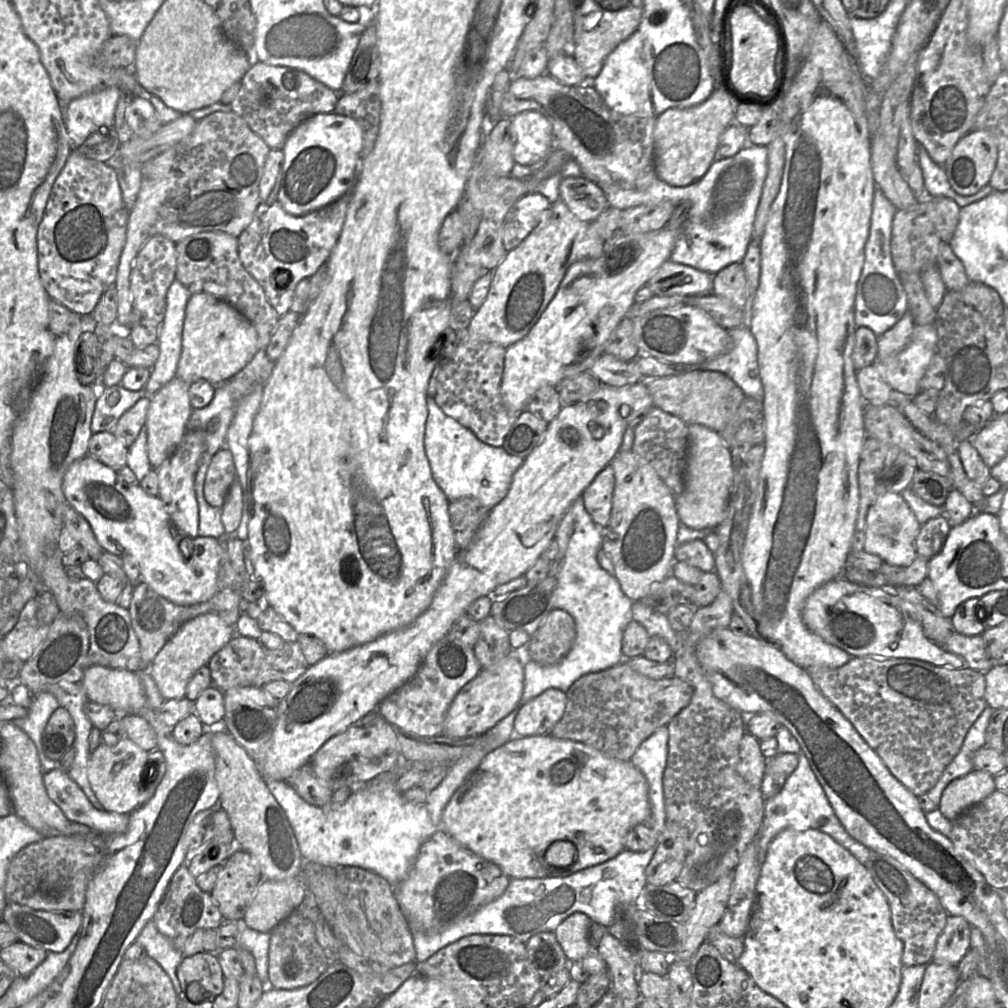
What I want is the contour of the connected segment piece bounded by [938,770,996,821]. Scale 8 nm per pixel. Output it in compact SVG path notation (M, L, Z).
M973 770L965 776L953 780L945 788L938 809L946 819L953 821L995 790L993 776L984 771Z

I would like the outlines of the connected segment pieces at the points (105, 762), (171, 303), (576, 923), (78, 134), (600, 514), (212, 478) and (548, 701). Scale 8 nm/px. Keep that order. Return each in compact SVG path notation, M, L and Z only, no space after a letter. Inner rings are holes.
M127 737L114 746L100 743L91 754L88 766L88 779L93 792L104 810L120 814L131 814L142 805L142 796L147 789L136 789L144 772L150 777L150 766L147 762L149 752L137 746Z
M175 279L166 294L166 309L158 332L159 357L151 368L144 393L154 394L176 377L176 370L182 351L182 333L186 305L192 294Z
M574 913L554 931L556 939L570 963L582 962L592 952L590 942L591 919Z
M105 87L68 102L66 129L71 151L93 133L114 129L116 107L121 95L117 87Z
M609 464L597 474L582 494L587 512L600 529L609 524L614 488L614 471Z
M224 446L211 459L204 481L204 497L208 504L221 508L230 486L236 479L232 453Z
M549 688L521 706L514 721L514 736L549 734L561 720L567 704L566 693Z

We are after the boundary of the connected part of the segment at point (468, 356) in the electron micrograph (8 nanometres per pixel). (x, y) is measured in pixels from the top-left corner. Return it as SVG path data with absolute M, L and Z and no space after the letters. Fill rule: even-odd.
M462 333L454 356L441 366L434 396L437 405L447 416L471 430L480 441L493 447L502 447L507 433L519 415L504 405L500 394L505 353L506 348L499 344L476 341Z

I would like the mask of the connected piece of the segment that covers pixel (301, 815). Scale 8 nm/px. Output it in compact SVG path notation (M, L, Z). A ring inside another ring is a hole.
M400 774L380 775L363 785L356 787L356 789L353 789L352 794L344 803L334 804L334 805L329 803L322 807L318 807L318 806L307 803L303 798L301 798L296 793L294 788L289 783L287 783L287 781L266 779L266 784L267 784L269 790L271 791L273 797L277 801L277 803L281 806L281 808L286 813L290 826L293 829L295 838L298 842L300 853L303 856L305 861L311 861L311 862L318 863L318 864L324 865L324 866L333 866L333 867L352 866L352 867L359 867L359 868L362 868L365 870L369 870L369 871L372 871L372 872L378 874L379 876L383 877L384 879L386 879L395 888L407 877L407 875L412 867L412 864L419 852L421 845L433 833L435 833L439 829L432 823L428 810L427 810L427 807L426 807L426 804L417 805L417 804L407 801L404 798L403 793L401 793L396 786L396 780L399 776L400 776Z

